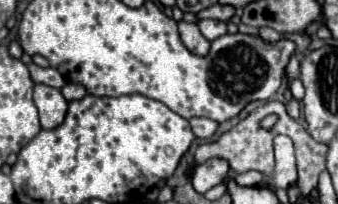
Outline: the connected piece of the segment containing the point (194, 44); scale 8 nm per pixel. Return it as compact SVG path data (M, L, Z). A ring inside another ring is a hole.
M179 21L179 35L181 35L183 45L185 45L191 53L195 53L195 55L207 55L211 43L201 35L197 23Z

